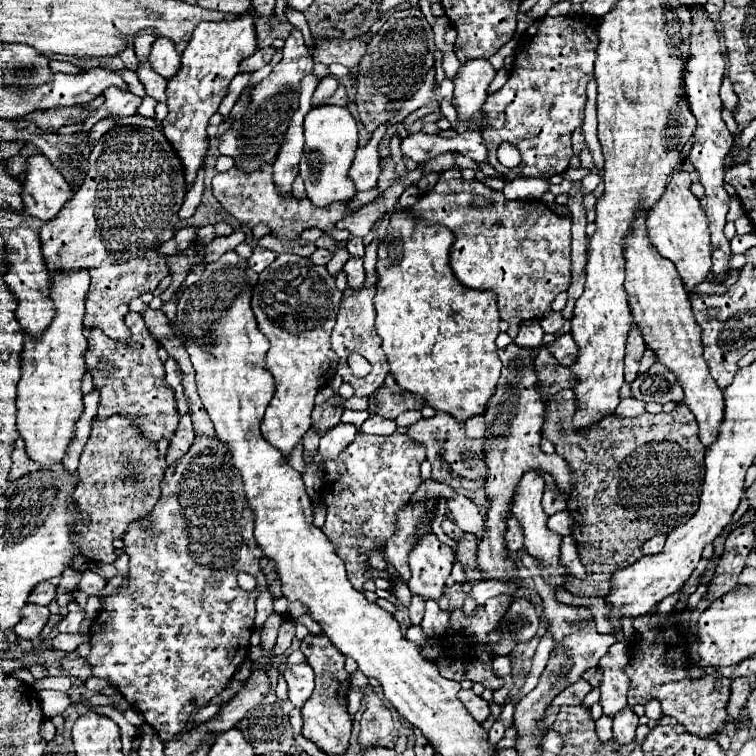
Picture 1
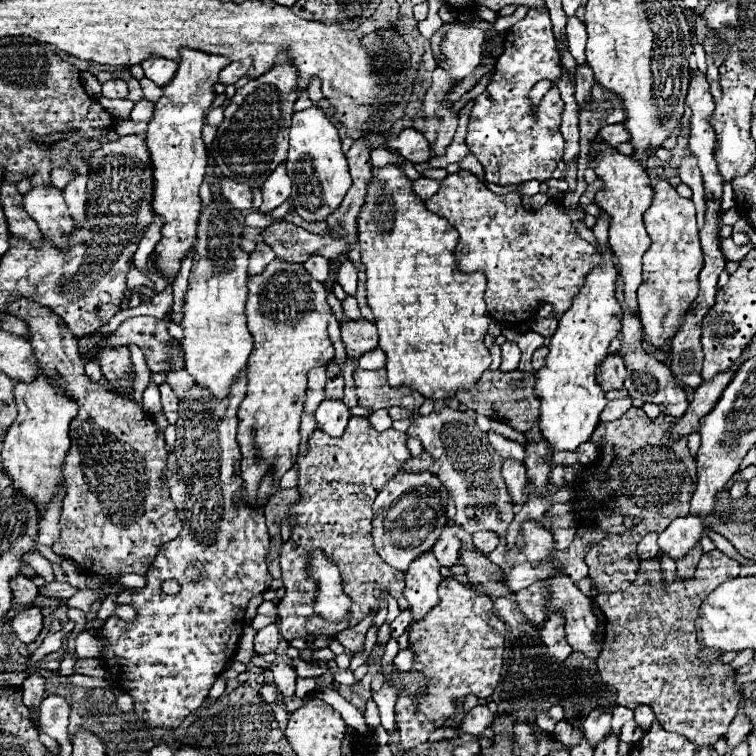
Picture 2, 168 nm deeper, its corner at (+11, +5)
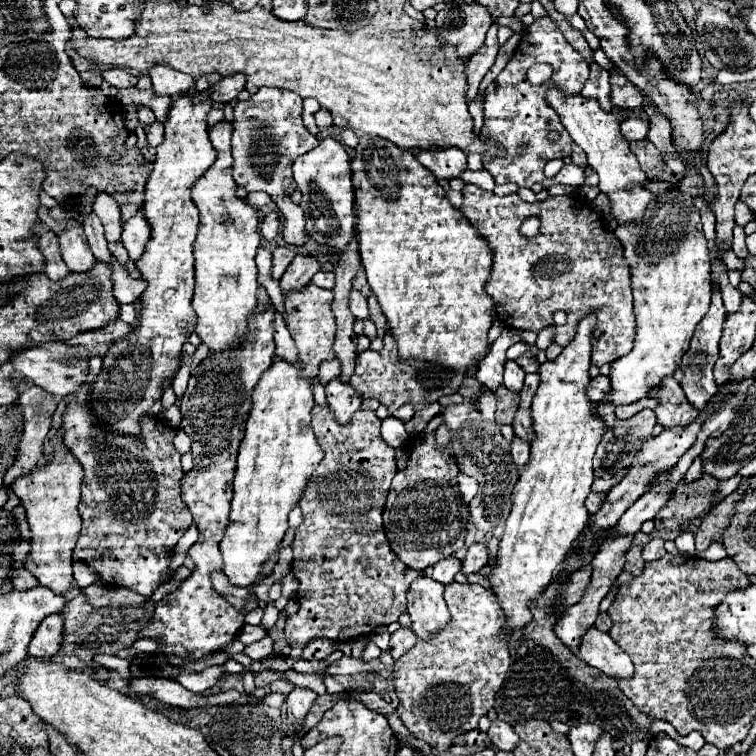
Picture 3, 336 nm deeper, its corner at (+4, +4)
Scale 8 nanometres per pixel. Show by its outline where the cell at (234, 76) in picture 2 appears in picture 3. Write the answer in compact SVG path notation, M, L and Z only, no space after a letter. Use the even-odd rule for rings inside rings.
M228 75L224 77L220 83L212 85L206 95L214 101L214 103L228 103L234 97L238 97L238 93L244 89L244 75Z

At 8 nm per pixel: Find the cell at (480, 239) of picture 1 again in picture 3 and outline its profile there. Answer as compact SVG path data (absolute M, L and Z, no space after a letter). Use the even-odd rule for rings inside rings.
M472 183L464 185L462 197L460 213L486 239L494 255L492 277L486 283L486 292L494 300L502 325L538 333L552 323L552 313L562 309L566 311L567 322L556 326L553 341L564 347L574 337L578 319L586 317L590 311L600 311L592 341L592 365L602 367L604 363L612 363L634 347L636 317L632 311L630 275L622 247L614 233L604 229L602 219L584 199L560 195L526 203L518 193L498 197ZM530 215L542 219L540 235L534 241L524 239L518 231L520 223Z

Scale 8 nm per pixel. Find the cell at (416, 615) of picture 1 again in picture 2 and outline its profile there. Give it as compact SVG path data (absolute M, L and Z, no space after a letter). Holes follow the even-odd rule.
M405 610L405 612L401 612L393 622L391 622L391 638L399 638L407 628L409 628L409 624L413 622L413 618L411 618L411 614L409 614L409 610Z

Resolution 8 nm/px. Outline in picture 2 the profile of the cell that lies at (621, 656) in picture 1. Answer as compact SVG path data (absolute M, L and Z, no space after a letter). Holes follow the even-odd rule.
M593 710L593 714L589 714L589 718L583 722L583 736L587 738L587 742L595 748L607 734L611 732L611 714Z

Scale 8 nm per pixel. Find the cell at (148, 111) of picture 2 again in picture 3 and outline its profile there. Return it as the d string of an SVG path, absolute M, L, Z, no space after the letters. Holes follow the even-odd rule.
M154 121L152 125L146 125L146 127L144 127L144 131L146 131L148 143L150 143L152 147L156 147L156 145L160 145L160 143L162 143L162 139L164 139L164 131L162 131L160 121Z

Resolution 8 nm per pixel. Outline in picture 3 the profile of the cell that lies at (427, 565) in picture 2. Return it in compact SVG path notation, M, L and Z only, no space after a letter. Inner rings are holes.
M426 573L414 579L408 589L408 615L412 619L412 631L420 639L430 639L450 621L442 593L444 585L436 583Z

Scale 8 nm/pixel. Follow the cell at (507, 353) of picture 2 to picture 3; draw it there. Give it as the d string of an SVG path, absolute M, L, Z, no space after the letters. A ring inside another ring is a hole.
M512 359L506 361L504 365L504 385L510 389L510 391L520 391L522 385L524 385L524 369L520 369L520 365Z

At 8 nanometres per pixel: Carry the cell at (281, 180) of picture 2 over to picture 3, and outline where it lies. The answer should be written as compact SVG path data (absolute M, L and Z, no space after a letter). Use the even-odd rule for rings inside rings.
M272 211L272 213L268 213L264 217L260 233L262 233L264 239L274 239L276 233L278 233L278 227L280 227L280 213L278 211Z

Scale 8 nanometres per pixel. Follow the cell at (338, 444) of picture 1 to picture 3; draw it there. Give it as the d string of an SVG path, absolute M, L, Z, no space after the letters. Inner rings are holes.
M334 379L326 385L326 399L328 407L338 423L348 423L348 419L360 409L360 395L340 379Z

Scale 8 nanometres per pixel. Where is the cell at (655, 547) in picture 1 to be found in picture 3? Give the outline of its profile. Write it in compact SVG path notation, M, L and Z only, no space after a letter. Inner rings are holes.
M654 537L646 547L644 547L644 561L656 561L656 559L662 559L666 555L666 549L664 549L664 539L662 537Z

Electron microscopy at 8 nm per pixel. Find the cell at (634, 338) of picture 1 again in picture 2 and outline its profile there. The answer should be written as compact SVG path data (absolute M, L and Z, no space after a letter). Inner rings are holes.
M619 354L607 356L601 362L601 366L597 368L595 376L597 376L597 382L601 384L601 388L605 392L623 388L623 382L625 382L625 364L623 364L623 358Z

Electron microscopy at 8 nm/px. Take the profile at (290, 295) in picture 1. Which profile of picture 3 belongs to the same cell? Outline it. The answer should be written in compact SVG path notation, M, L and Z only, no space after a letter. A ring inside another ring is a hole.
M314 283L304 291L284 293L286 325L298 347L298 363L276 357L264 371L252 393L252 409L246 421L246 435L240 443L234 477L234 499L230 525L220 543L224 573L230 583L248 587L260 579L260 569L272 553L280 551L280 541L288 529L288 513L298 503L304 485L322 461L322 449L310 427L314 403L312 383L322 361L332 361L336 323L332 315L332 291Z

